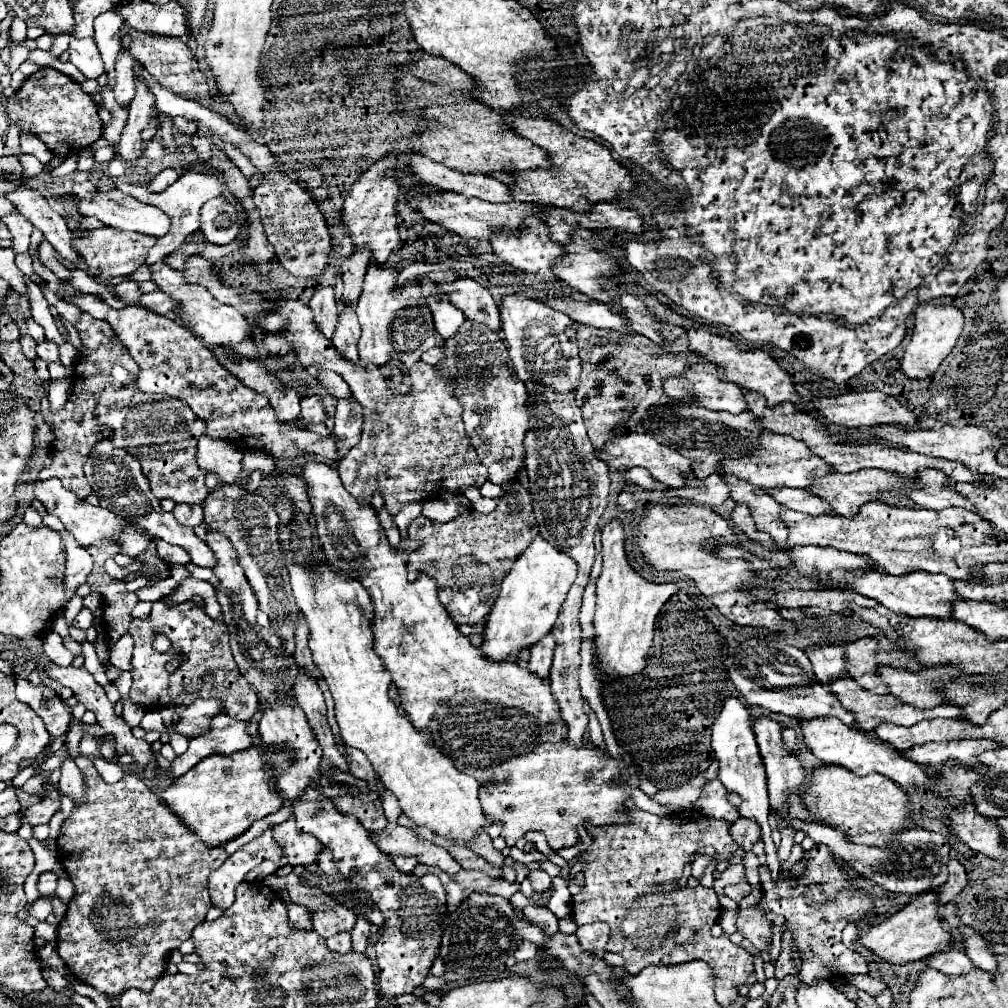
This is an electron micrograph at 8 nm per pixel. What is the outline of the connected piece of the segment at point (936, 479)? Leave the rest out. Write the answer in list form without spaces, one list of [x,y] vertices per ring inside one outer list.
[[[920,469],[918,481],[922,485],[922,489],[914,489],[912,493],[908,493],[908,497],[918,507],[942,509],[942,507],[948,507],[948,505],[956,505],[956,507],[964,507],[968,511],[976,511],[972,507],[972,503],[968,499],[964,499],[964,495],[956,493],[956,489],[950,487],[948,477],[944,473],[940,473],[936,469]]]

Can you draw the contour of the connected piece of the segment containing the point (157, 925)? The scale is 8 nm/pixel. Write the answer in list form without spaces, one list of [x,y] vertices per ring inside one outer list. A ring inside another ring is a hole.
[[[78,755],[74,761],[86,777],[88,791],[86,803],[74,807],[58,835],[60,861],[70,875],[76,893],[58,927],[56,947],[58,955],[78,981],[102,991],[118,1005],[122,993],[132,987],[150,991],[166,971],[170,953],[178,949],[182,941],[190,939],[192,929],[204,921],[212,905],[208,875],[228,859],[228,853],[224,847],[208,847],[202,843],[202,839],[190,831],[170,807],[160,803],[158,793],[144,779],[126,773],[118,783],[108,785],[98,775],[90,757]],[[114,913],[120,913],[126,919],[126,929],[120,929],[120,935],[114,931]]]

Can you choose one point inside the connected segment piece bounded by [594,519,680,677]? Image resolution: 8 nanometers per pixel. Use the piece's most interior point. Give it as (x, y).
(626, 604)

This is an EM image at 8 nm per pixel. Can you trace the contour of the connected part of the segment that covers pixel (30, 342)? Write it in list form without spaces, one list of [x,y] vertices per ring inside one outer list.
[[[20,335],[20,345],[22,345],[22,351],[28,359],[34,359],[36,357],[36,341],[30,337],[30,335]]]

